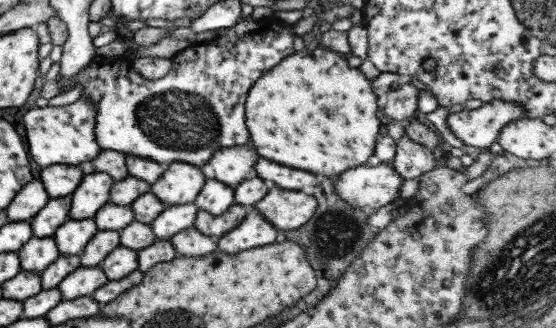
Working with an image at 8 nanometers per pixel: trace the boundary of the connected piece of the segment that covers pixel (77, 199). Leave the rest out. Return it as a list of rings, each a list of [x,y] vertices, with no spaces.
[[[102,172],[86,174],[70,195],[68,219],[93,218],[107,204],[112,178]]]

